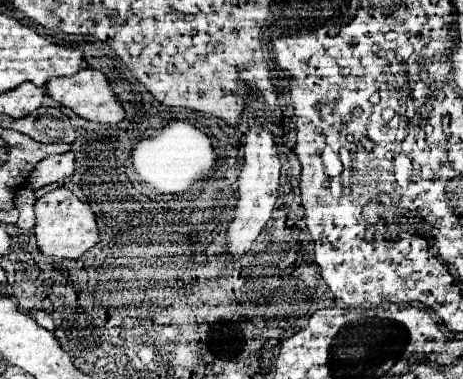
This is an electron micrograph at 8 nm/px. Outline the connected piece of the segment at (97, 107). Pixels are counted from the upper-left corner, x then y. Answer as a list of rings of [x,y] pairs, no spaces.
[[[85,68],[79,70],[73,76],[61,76],[61,78],[51,78],[47,84],[47,94],[61,106],[71,108],[79,118],[83,120],[91,120],[91,122],[101,122],[101,124],[117,124],[125,118],[123,106],[117,102],[107,78],[103,76],[103,72],[93,70],[93,68]]]

